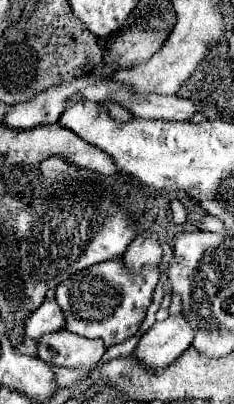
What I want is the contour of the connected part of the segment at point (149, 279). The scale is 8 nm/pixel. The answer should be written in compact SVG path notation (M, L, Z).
M121 258L99 262L81 270L61 282L57 290L57 304L65 312L67 330L85 338L101 338L105 346L113 346L133 336L145 318L153 300L153 290L159 280L159 268L147 266L141 272L127 270Z

